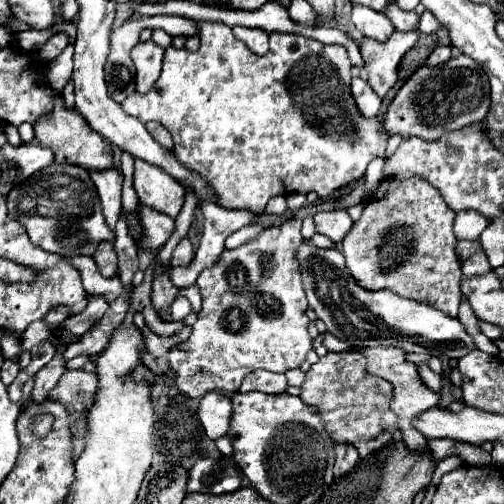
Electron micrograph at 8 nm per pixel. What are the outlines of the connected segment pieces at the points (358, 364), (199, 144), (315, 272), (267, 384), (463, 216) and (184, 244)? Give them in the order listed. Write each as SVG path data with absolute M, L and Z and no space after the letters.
M328 351L310 367L300 393L304 403L320 411L324 429L332 441L354 445L360 457L366 457L368 453L392 443L392 433L396 431L396 415L390 411L392 385L380 377L368 375L364 365L364 357L354 351Z
M198 23L200 31L200 49L196 53L190 53L188 49L176 49L176 47L166 47L164 51L164 61L162 61L162 73L158 77L158 81L154 83L154 87L150 89L150 93L146 95L138 95L132 93L128 99L124 99L120 105L124 109L124 113L136 117L142 123L148 121L156 121L160 125L164 125L170 133L172 133L172 141L174 141L174 155L176 159L186 165L188 169L196 171L198 175L202 175L212 189L216 191L216 199L218 205L226 207L226 209L250 209L254 213L264 213L264 207L268 203L268 199L276 197L276 195L288 195L288 193L308 193L308 191L316 191L318 197L326 197L330 195L334 189L340 189L342 185L354 183L356 179L360 179L366 171L366 165L374 159L374 157L384 157L384 149L386 149L386 141L388 135L384 133L382 127L382 119L374 117L374 119L362 119L356 111L356 105L352 101L350 95L350 79L352 79L352 65L346 53L344 45L324 45L316 39L304 37L304 35L296 35L296 33L270 33L270 51L266 55L256 55L252 53L242 41L238 41L232 33L230 27L226 27L224 23Z
M308 239L302 241L296 251L296 261L300 263L302 283L308 297L310 309L324 321L328 333L340 341L350 341L350 345L376 347L376 345L396 345L412 353L446 355L450 359L460 359L464 353L474 349L472 337L464 331L458 319L452 319L426 303L412 299L402 299L390 289L368 291L358 285L344 265L344 255L338 249L318 249Z
M252 371L248 377L244 377L240 391L262 391L262 393L284 393L286 391L286 377L284 373L272 373L272 371Z
M460 211L456 213L454 221L454 235L456 239L478 239L480 233L486 229L488 219L476 211Z
M182 239L182 241L178 243L178 247L174 249L170 263L172 263L172 265L186 267L186 265L192 263L192 257L194 257L194 247L192 247L192 243L190 243L188 239Z

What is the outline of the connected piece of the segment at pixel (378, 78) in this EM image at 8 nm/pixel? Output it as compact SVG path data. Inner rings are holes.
M416 29L408 33L394 31L392 37L388 37L388 41L384 43L372 39L364 39L360 43L360 51L368 71L368 83L380 97L384 97L388 89L392 89L394 83L398 81L396 75L398 63L404 57L404 53L414 47L418 37L420 33Z

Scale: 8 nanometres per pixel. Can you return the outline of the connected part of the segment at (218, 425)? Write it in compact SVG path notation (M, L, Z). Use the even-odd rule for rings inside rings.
M206 393L198 407L198 417L210 439L218 439L228 433L232 423L230 397L224 393Z

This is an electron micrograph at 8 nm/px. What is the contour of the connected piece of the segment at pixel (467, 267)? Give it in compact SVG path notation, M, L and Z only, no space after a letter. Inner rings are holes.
M480 251L480 253L476 253L474 257L462 261L462 279L474 277L474 275L482 275L482 273L488 273L490 269L492 269L492 267L490 267L486 255Z

